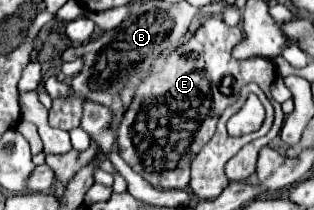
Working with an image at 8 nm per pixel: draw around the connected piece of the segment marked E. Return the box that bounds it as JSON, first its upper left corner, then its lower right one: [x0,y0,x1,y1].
[116,16,276,190]

